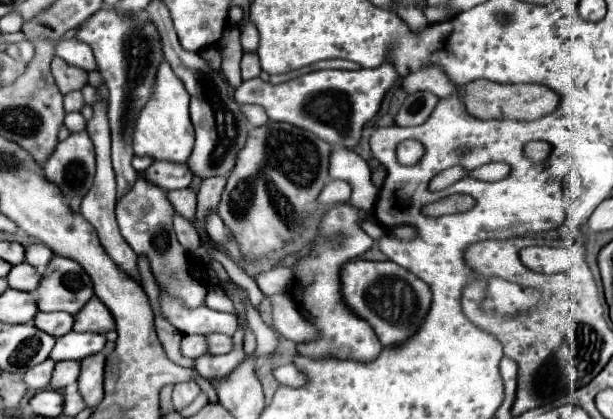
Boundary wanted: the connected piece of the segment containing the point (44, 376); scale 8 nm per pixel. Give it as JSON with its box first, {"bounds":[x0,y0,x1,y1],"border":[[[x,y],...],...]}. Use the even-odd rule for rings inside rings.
{"bounds":[23,360,55,390],"border":[[[45,360],[45,362],[29,368],[29,370],[25,372],[25,376],[23,376],[25,384],[27,384],[29,388],[33,388],[33,390],[43,390],[43,388],[47,388],[47,386],[49,386],[51,372],[53,372],[53,366],[55,366],[53,360]]]}

